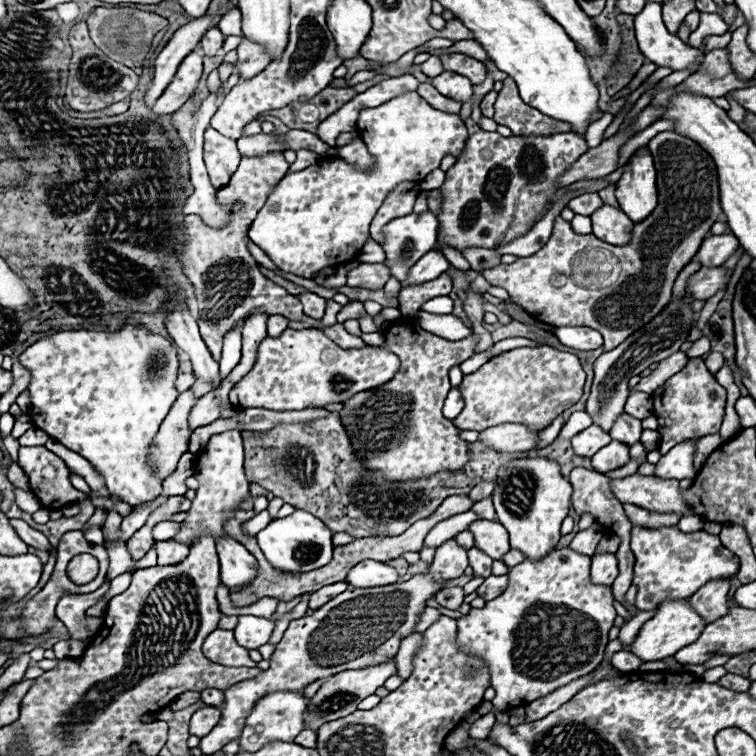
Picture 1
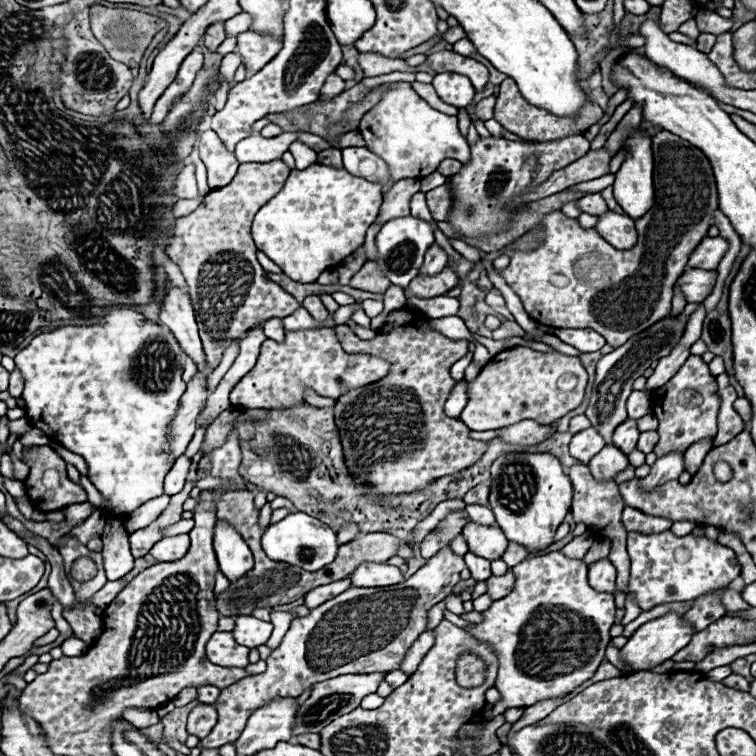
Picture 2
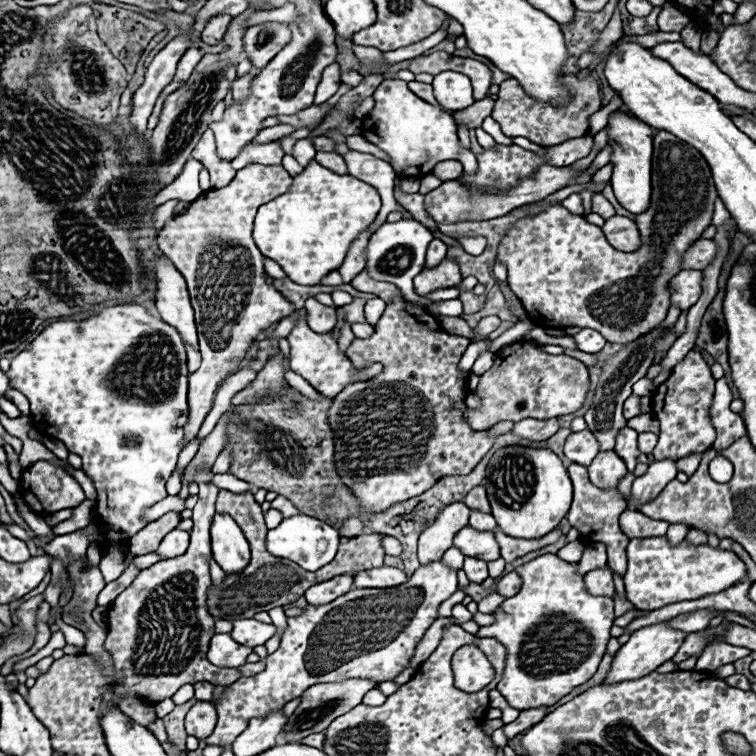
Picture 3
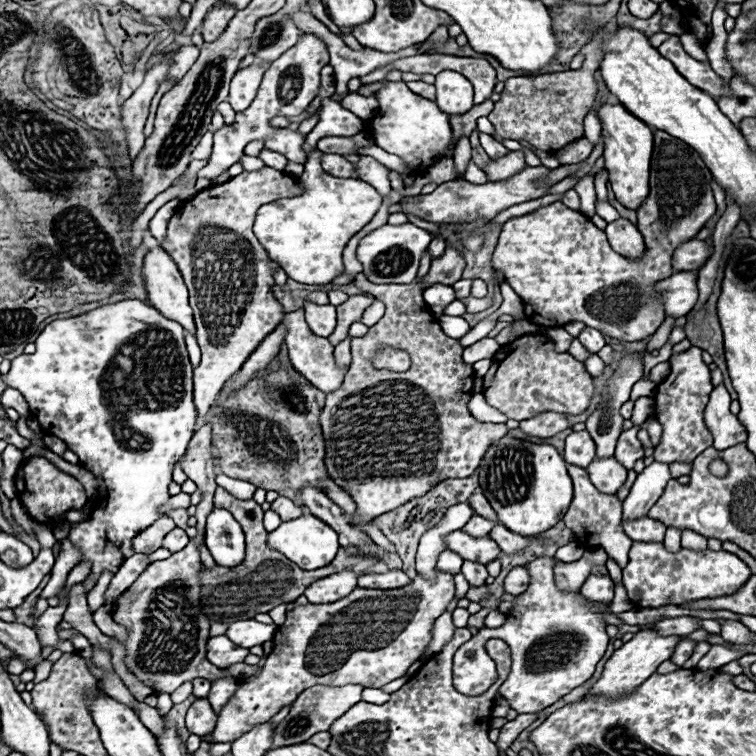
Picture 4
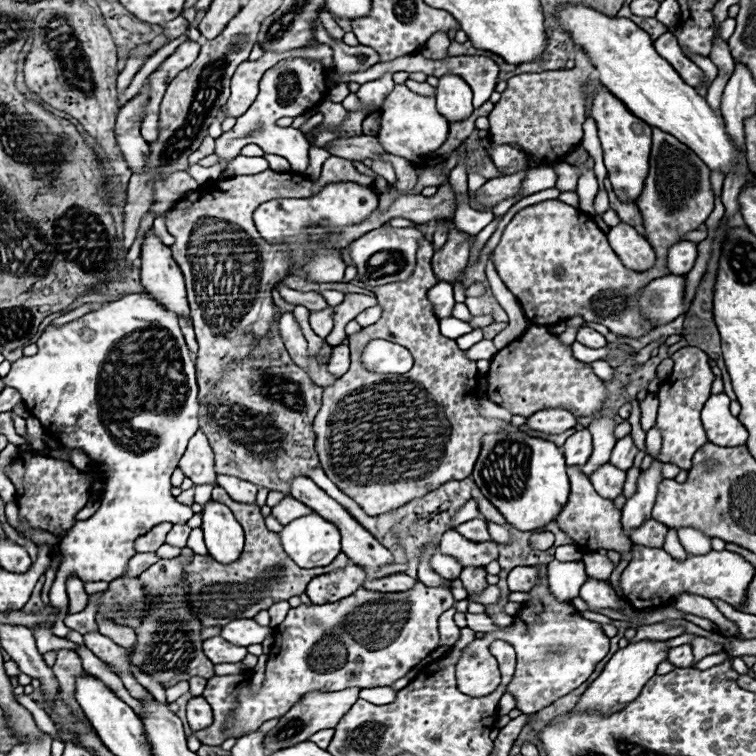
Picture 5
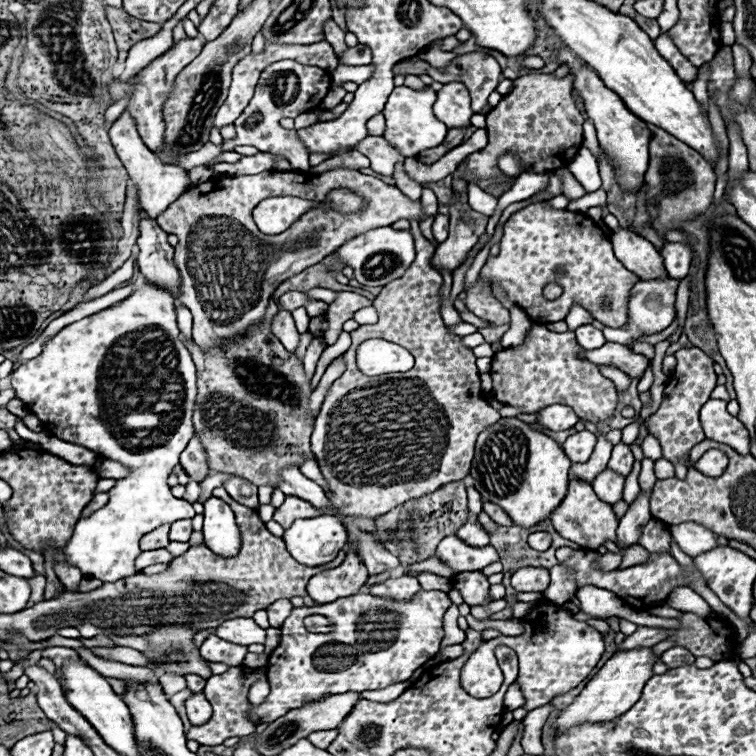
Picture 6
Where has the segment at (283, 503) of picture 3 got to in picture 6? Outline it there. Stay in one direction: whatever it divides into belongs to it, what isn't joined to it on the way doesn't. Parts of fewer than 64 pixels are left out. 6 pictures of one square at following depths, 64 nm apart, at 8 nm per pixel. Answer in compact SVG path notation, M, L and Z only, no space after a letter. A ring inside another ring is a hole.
M286 496L284 504L280 508L276 508L274 512L274 520L278 524L282 524L284 528L288 528L288 524L292 524L292 520L298 518L308 518L308 516L318 516L322 514L318 508L312 508L312 504L296 498L296 496Z

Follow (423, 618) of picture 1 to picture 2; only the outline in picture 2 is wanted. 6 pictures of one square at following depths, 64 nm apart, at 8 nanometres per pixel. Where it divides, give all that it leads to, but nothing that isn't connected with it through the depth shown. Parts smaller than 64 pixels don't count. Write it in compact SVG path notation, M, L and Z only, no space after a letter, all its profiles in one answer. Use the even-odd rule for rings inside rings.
M443 601L436 604L434 607L430 609L430 611L428 612L427 630L434 629L444 619L445 611L446 606Z

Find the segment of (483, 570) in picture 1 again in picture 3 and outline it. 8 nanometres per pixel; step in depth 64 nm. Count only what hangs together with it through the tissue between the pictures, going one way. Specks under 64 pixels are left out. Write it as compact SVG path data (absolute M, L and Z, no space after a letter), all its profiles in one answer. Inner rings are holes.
M466 556L466 558L464 558L464 570L466 570L468 578L470 578L472 582L476 582L476 584L480 584L480 582L484 582L484 580L488 578L488 566L486 566L484 560Z

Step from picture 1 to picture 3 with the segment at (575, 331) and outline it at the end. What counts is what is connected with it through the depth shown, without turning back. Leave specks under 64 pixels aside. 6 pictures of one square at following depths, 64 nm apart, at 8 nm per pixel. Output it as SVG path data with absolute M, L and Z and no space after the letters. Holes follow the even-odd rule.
M582 328L582 330L576 332L572 338L574 338L578 350L582 350L582 352L586 352L586 354L596 354L596 352L600 352L600 350L604 348L604 344L606 344L606 340L602 338L602 334L596 332L596 330L592 330L592 328Z

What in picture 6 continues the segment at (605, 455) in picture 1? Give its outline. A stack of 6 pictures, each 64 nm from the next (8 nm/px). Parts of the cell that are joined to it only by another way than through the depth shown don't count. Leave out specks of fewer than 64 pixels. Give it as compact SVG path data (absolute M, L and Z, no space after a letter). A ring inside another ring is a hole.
M606 468L602 470L594 482L592 482L596 494L602 498L602 500L608 500L608 504L614 504L622 498L622 488L624 488L624 476Z

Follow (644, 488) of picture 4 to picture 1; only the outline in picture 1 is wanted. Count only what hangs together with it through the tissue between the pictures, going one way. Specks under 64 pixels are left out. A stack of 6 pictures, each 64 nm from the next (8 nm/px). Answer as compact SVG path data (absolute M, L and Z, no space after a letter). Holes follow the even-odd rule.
M698 438L684 440L684 442L676 444L668 454L664 454L660 458L660 462L656 464L656 476L668 478L668 480L684 480L684 478L694 480L698 474L694 470L696 442L698 442Z

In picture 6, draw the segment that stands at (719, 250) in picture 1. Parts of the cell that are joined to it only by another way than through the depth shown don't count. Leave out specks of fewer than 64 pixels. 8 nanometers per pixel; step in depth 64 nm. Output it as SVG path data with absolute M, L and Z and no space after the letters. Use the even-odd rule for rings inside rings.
M668 242L662 248L662 258L664 258L664 266L668 270L668 276L682 280L690 272L692 248L682 242Z

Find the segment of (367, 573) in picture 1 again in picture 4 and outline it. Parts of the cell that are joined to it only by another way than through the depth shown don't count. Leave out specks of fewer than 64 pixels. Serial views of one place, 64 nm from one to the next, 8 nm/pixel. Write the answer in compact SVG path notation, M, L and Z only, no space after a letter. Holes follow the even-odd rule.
M386 570L380 574L362 574L358 578L360 588L374 588L374 590L392 590L410 584L410 578L402 570Z

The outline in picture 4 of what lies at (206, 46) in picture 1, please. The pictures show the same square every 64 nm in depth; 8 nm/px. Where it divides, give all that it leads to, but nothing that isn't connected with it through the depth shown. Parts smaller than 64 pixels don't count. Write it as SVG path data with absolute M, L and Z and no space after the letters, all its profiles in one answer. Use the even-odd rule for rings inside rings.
M218 4L216 8L212 8L204 18L204 26L202 26L204 40L214 42L224 32L224 28L228 28L228 20L232 20L232 16L234 12L226 4Z

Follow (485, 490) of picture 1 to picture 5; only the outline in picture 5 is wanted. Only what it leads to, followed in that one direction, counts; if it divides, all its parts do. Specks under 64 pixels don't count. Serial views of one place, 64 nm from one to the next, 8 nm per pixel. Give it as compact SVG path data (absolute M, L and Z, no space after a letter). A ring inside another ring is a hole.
M482 494L476 498L476 502L478 502L478 510L480 510L480 514L482 514L488 522L502 524L502 526L506 524L506 522L504 522L504 518L500 516L500 512L496 512L496 508L494 508L494 506L492 506L492 504L482 496Z

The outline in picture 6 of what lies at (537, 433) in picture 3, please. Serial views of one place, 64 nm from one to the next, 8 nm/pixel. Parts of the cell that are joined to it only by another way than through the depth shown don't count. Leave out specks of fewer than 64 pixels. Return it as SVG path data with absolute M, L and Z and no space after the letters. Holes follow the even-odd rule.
M554 404L554 406L548 406L548 408L542 408L538 414L536 414L536 424L548 428L548 430L554 430L554 432L560 432L560 430L568 430L576 424L576 414L568 408L568 406L562 406L562 404Z

